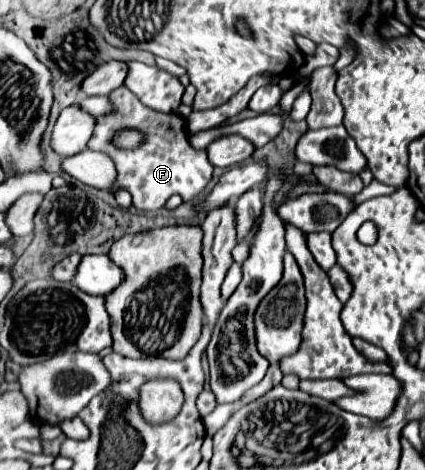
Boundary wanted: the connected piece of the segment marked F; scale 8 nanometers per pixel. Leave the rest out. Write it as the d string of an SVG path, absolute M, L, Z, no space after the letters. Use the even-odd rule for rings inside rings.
M127 88L113 90L109 94L109 102L113 110L95 118L95 130L87 144L89 150L103 152L115 162L117 178L109 192L117 194L119 190L127 190L133 196L133 206L141 212L163 208L173 194L181 194L183 202L193 202L209 184L213 166L207 162L205 150L195 150L189 144L185 120L175 112L165 114L145 108ZM119 126L139 126L147 134L147 142L143 142L139 150L115 150L111 146L111 134L119 130Z

